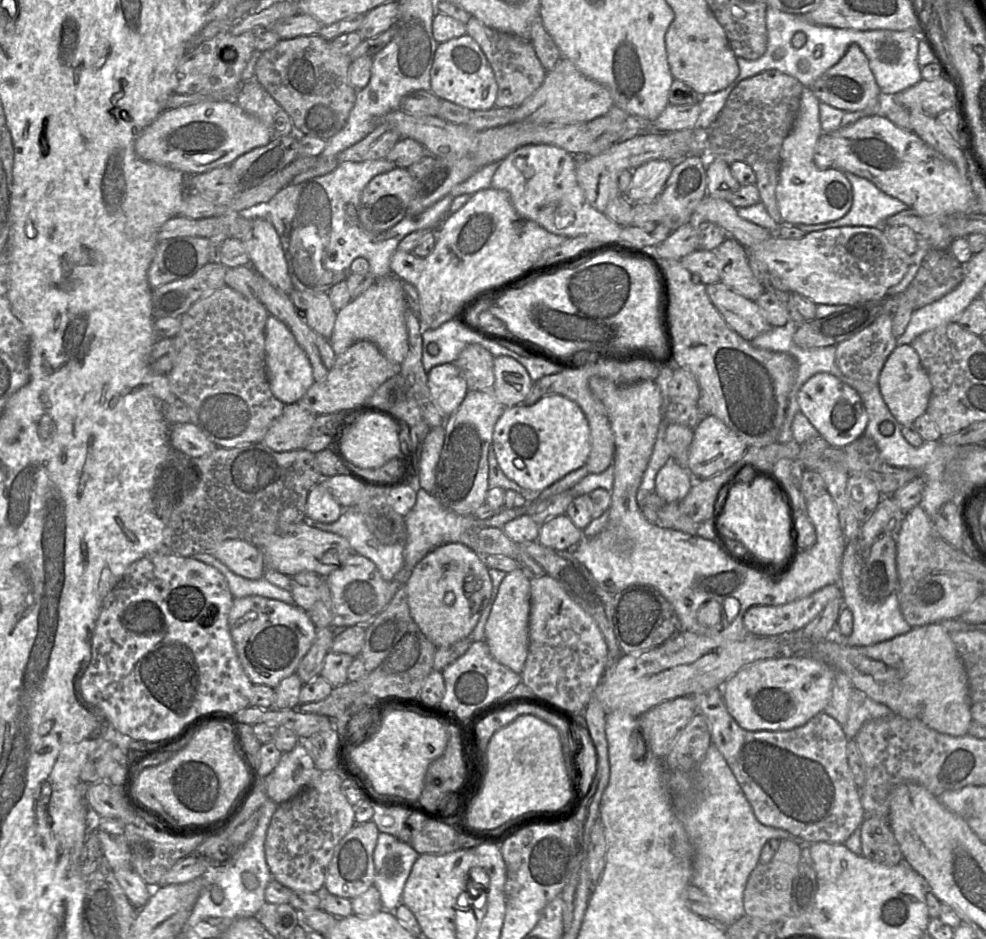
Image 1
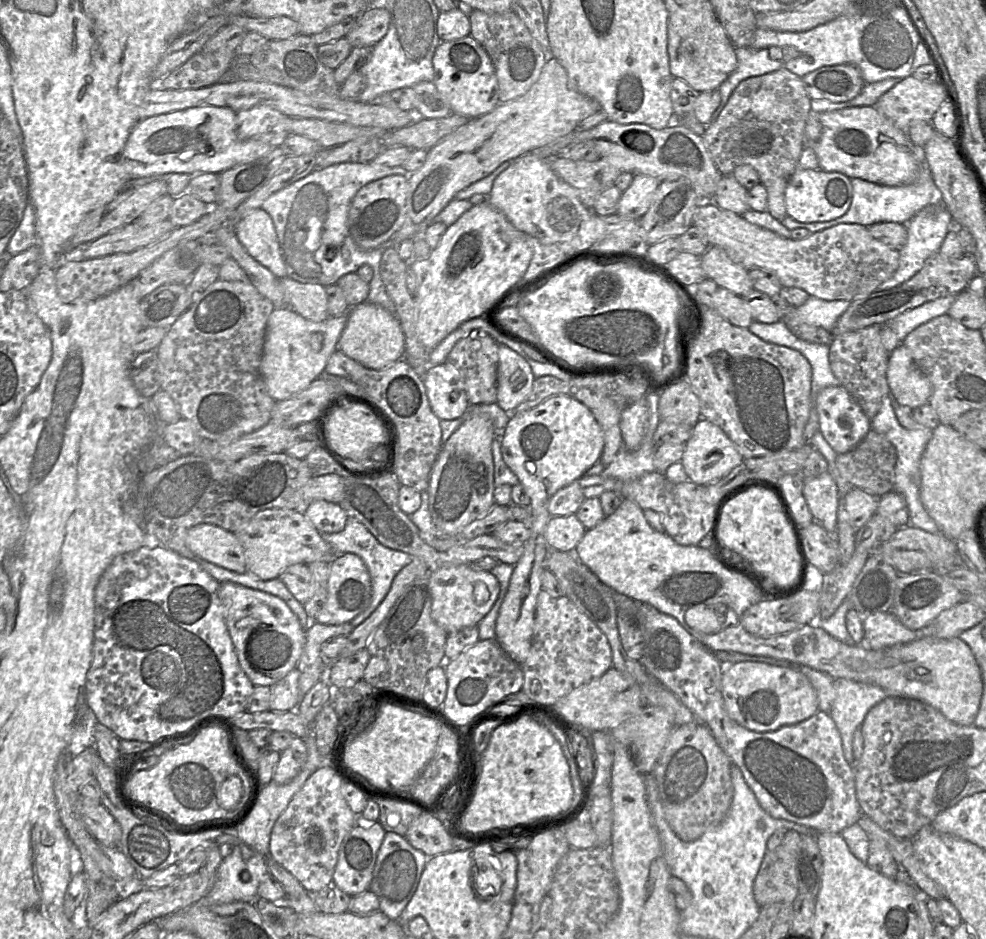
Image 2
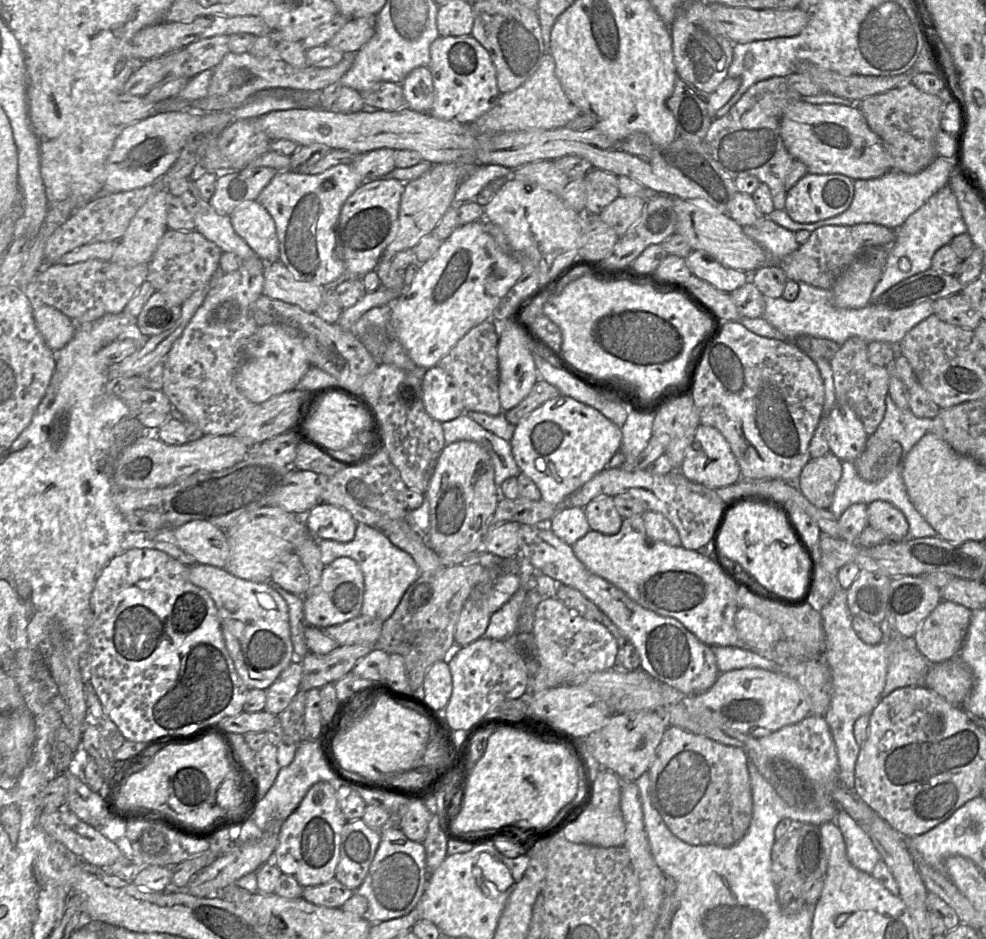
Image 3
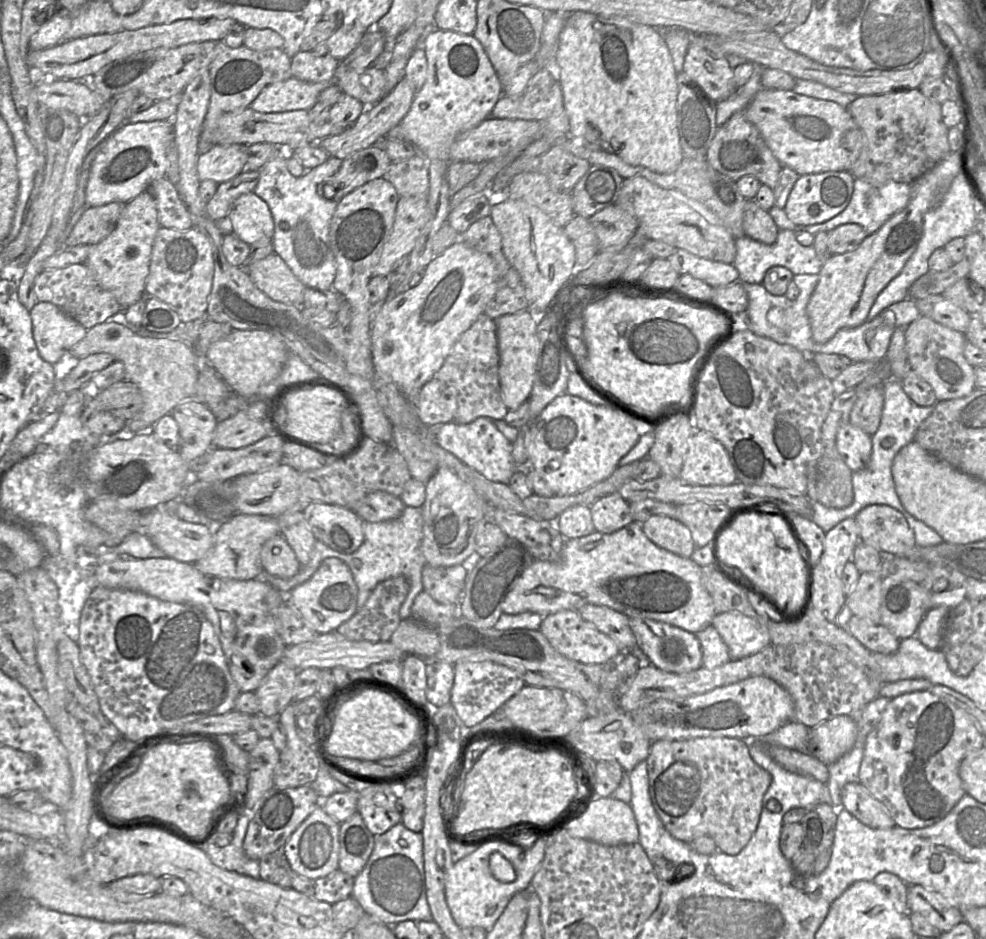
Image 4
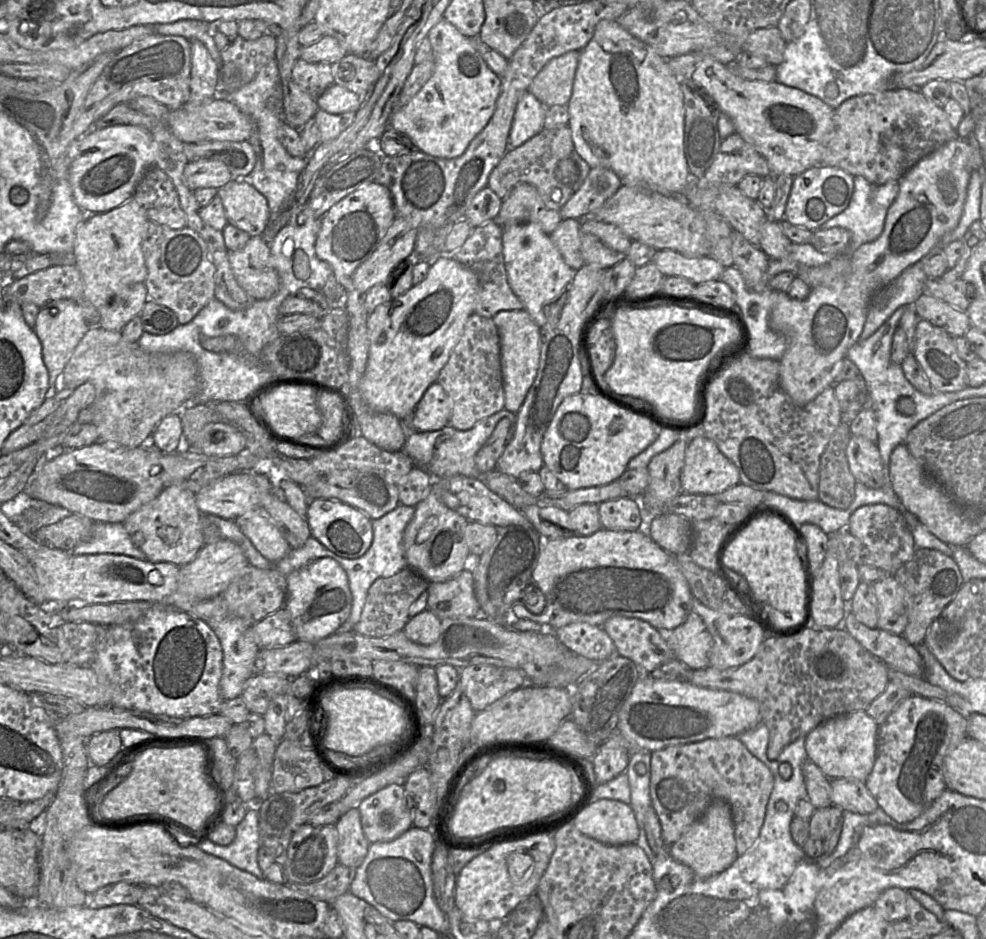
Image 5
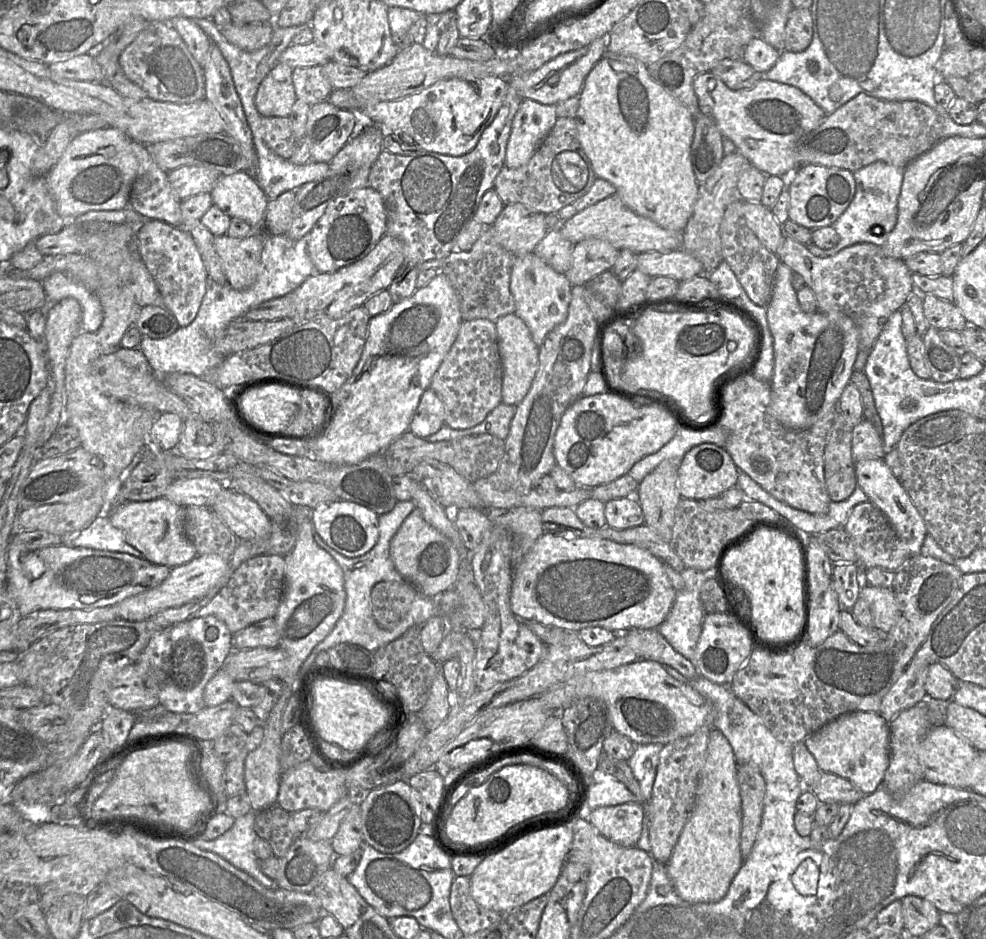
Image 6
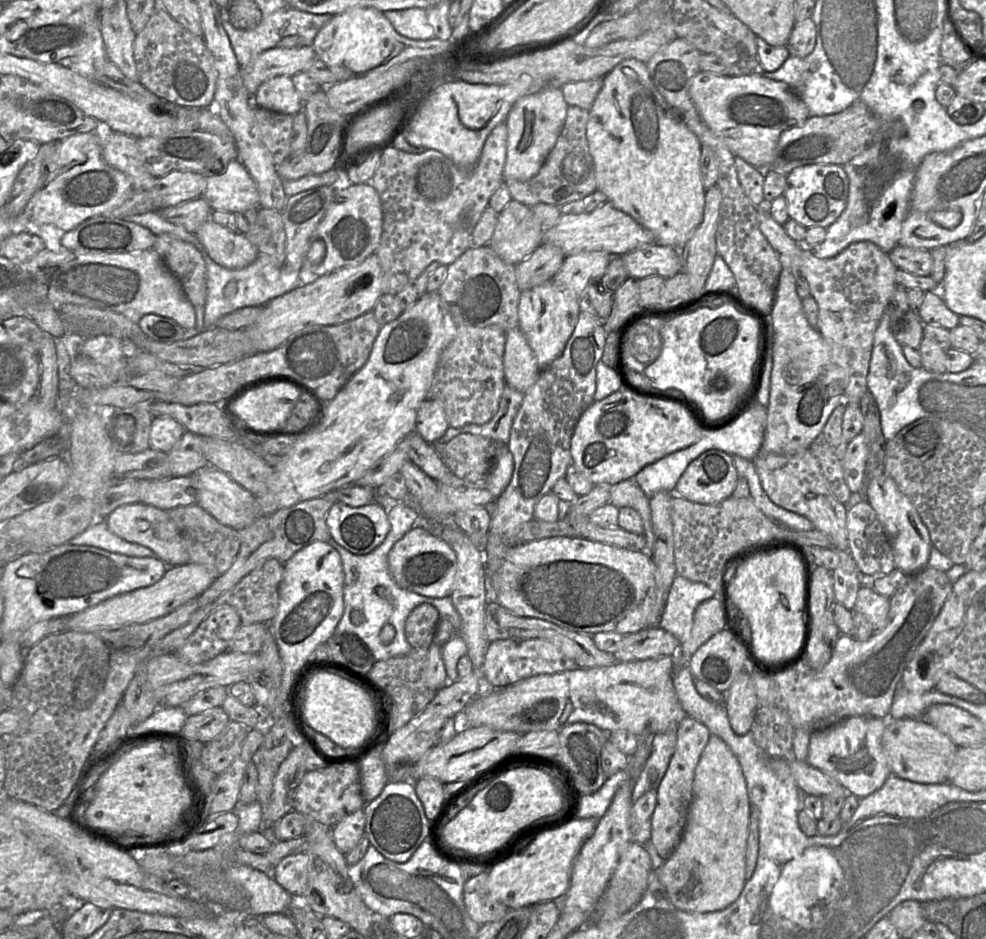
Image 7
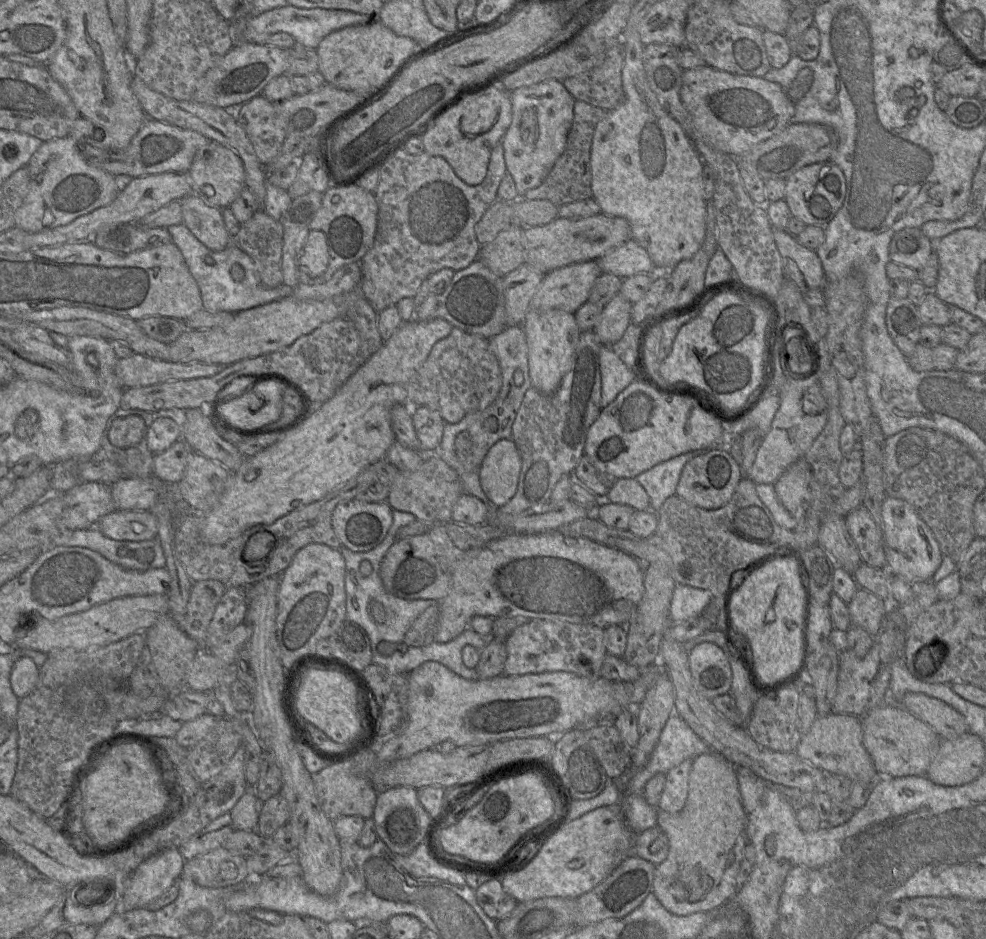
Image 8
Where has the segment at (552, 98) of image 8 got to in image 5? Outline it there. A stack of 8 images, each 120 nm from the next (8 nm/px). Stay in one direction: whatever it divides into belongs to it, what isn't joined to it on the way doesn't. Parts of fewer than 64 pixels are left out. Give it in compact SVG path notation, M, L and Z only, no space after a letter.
M526 91L515 110L508 137L508 149L517 148L539 134L544 129L546 111L547 108L534 95Z

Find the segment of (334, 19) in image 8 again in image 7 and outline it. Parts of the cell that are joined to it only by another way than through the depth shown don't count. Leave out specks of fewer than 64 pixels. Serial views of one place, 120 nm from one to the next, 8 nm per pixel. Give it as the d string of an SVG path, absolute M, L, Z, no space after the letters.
M284 7L270 15L263 16L257 27L251 30L236 29L227 19L223 20L224 29L229 37L240 68L251 64L265 50L278 46L281 39L286 36L298 35L307 45L312 45L319 30L329 21L330 14L313 14L291 7Z

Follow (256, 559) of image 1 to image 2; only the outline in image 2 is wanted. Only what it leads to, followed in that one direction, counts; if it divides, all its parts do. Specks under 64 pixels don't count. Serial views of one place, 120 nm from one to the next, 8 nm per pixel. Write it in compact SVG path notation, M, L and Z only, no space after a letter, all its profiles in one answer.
M211 524L192 527L186 537L186 546L199 558L243 574L247 572L244 549L234 533Z

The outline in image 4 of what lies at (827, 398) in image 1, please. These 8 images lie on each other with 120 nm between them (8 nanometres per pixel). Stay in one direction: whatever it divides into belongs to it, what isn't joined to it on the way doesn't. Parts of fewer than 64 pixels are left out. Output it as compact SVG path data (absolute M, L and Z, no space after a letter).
M849 422L837 430L836 448L852 472L864 469L871 457L871 436Z

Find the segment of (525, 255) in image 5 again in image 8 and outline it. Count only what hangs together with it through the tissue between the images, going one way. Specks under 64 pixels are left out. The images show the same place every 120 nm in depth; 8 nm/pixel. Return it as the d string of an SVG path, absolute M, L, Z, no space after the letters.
M529 309L522 327L526 337L531 387L544 395L553 394L571 366L571 359L581 330L575 314L560 309L537 311Z

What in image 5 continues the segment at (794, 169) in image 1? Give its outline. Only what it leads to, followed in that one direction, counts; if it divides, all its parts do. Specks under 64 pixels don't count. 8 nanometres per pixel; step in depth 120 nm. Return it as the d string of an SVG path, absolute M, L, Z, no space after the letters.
M824 165L812 167L793 178L784 219L794 226L815 231L848 207L853 192L854 176L848 172Z

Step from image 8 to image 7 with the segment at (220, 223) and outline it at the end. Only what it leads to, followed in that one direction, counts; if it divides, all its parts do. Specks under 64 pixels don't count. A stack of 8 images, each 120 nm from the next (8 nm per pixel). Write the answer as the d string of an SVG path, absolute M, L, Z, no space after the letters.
M210 218L205 220L194 233L209 257L218 265L239 270L252 264L258 251L241 233L231 231Z

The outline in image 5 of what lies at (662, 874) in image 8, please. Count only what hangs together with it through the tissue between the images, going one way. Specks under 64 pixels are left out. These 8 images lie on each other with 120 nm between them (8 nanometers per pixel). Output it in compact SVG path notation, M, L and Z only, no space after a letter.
M722 799L714 800L703 815L669 847L669 852L675 860L689 866L700 878L709 878L727 869L738 857L729 804Z

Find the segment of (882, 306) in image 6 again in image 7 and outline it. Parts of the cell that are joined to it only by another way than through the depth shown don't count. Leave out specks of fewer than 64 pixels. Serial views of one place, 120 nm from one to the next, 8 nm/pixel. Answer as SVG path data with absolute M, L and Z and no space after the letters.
M859 241L850 244L838 255L819 259L805 246L802 246L799 275L806 280L809 291L818 305L818 332L831 346L833 361L844 369L848 384L844 390L846 403L860 403L861 397L868 390L867 375L872 355L875 331L879 325L886 306L897 288L896 266L889 254L882 251L870 241Z

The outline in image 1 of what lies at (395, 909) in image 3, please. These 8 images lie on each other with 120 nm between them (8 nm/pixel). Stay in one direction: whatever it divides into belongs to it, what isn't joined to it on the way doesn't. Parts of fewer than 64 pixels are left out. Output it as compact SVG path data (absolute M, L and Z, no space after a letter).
M380 832L373 857L374 886L380 893L382 909L394 912L401 904L405 883L419 854L409 843Z

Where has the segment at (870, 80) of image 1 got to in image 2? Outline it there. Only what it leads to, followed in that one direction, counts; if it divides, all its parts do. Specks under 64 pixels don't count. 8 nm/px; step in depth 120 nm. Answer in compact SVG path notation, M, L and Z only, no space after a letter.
M851 64L822 67L806 74L801 79L811 100L827 99L837 103L854 99L866 84L859 69Z

